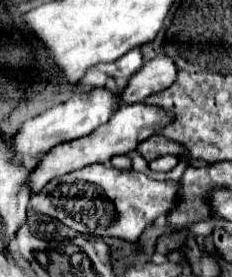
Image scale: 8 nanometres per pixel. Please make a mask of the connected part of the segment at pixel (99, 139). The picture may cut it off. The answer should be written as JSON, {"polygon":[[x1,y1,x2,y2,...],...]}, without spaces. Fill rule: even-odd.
{"polygon":[[123,103,115,113,113,117,109,119,109,123,97,127,91,135,85,135,85,137,79,137,75,141,67,141,67,143,61,143,59,147,51,149,37,165,37,169,33,171,33,177,31,177,31,191,33,193,39,193,53,177,61,177,65,173,71,173,75,169,83,169,87,165,93,165,93,163,105,163,109,161,111,157,115,155,127,155,129,151,133,151,141,141,153,137,155,133,161,131,161,127,165,123,171,121,171,115,167,111,163,111,161,107,155,107,155,105,147,105,147,103]]}

